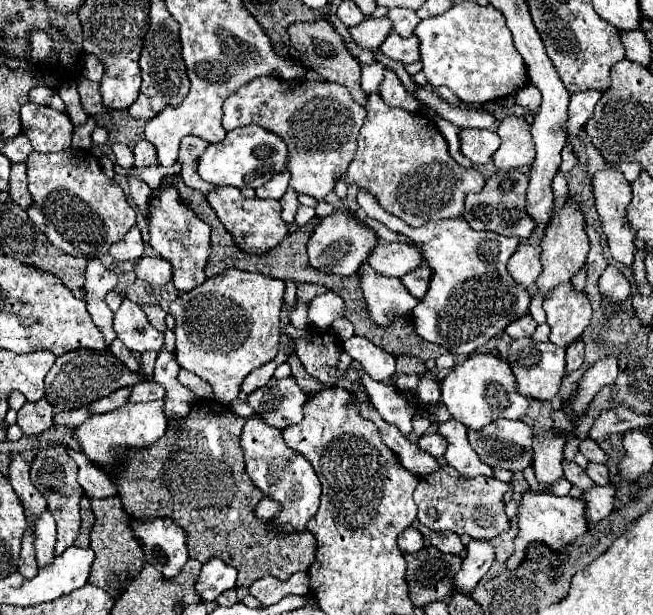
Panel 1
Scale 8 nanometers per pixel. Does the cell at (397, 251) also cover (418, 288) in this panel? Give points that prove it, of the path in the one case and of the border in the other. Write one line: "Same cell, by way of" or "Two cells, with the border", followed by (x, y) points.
Two cells, with the border (402, 279), (402, 276), (414, 272), (414, 270), (417, 270), (425, 263)

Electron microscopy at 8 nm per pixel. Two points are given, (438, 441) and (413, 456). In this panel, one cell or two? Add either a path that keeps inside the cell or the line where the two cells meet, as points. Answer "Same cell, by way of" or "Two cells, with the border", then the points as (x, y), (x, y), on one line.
Two cells, with the border (415, 440), (415, 443), (424, 452), (427, 452), (428, 454), (431, 454), (434, 458), (440, 460)

